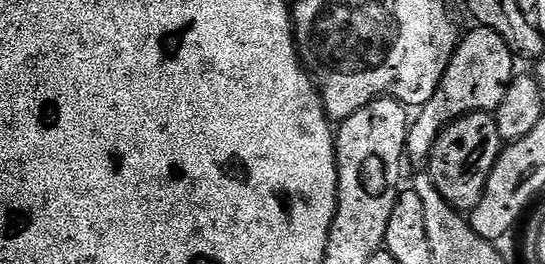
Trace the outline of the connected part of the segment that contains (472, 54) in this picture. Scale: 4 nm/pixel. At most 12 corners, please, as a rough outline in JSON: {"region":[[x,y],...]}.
{"region":[[495,30],[460,37],[435,98],[412,117],[405,150],[424,165],[438,134],[496,113],[515,55]]}

